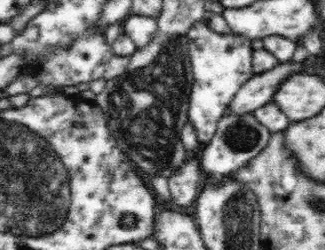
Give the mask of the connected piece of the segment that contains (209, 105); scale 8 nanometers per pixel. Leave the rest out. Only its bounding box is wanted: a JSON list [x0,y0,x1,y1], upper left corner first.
[187,20,254,145]

